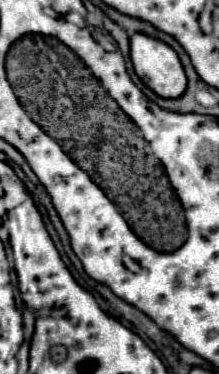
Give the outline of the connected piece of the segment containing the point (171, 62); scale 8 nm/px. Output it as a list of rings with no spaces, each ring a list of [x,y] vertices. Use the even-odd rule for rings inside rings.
[[[136,32],[130,36],[130,58],[138,78],[158,96],[180,98],[184,94],[184,68],[178,54],[166,42]]]

